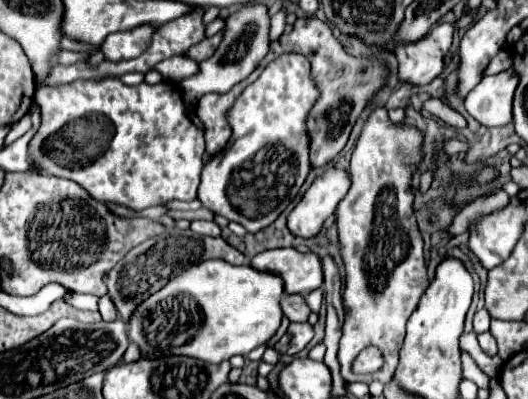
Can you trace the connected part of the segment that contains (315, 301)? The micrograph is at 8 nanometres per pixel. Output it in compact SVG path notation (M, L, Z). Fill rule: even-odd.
M315 289L315 291L311 291L309 295L305 295L305 301L307 301L307 305L311 307L313 313L319 313L319 309L321 309L321 301L323 301L323 289Z

